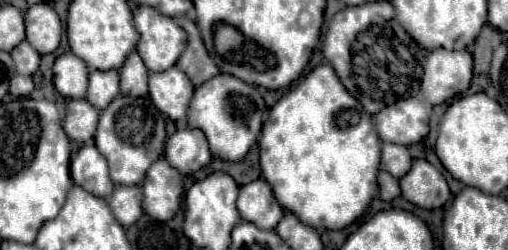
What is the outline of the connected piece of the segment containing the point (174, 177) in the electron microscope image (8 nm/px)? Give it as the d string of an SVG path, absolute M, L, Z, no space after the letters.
M159 158L147 170L143 182L143 210L159 222L175 216L183 196L183 176L165 160Z

